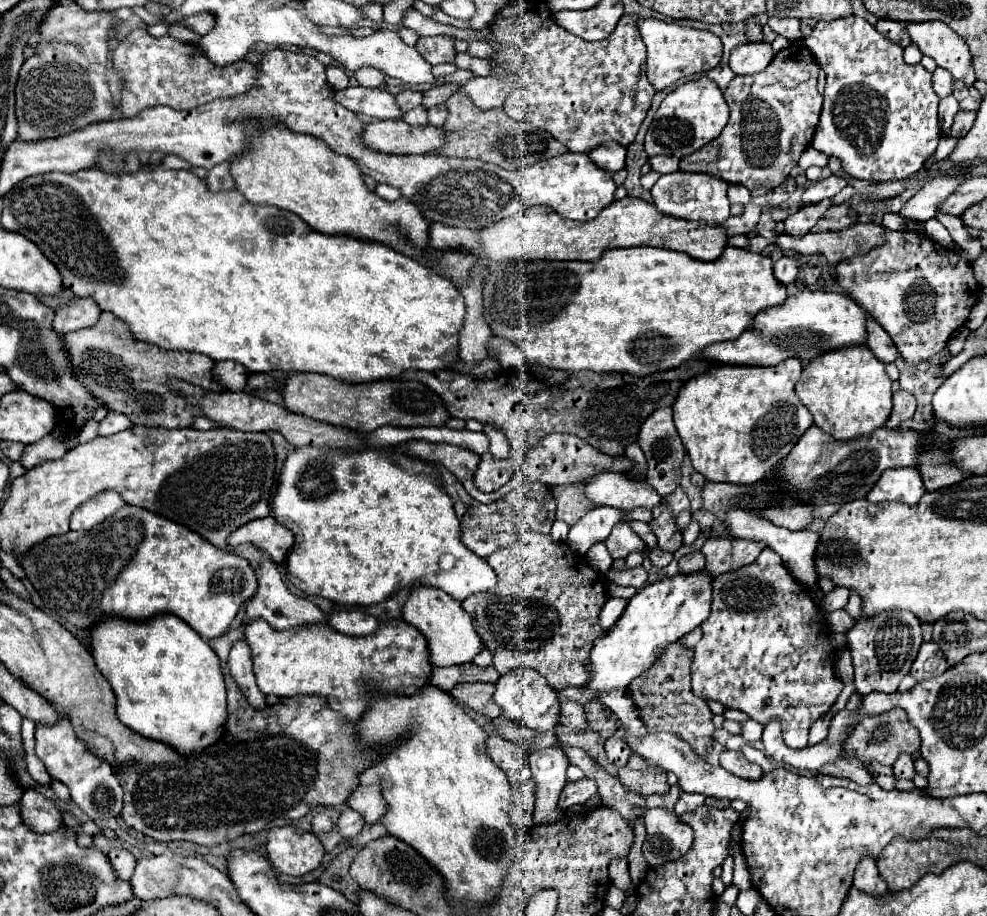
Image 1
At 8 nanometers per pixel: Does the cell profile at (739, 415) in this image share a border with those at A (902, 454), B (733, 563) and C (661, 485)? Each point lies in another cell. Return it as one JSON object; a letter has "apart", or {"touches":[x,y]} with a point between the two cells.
{"A":{"touches":[794,446]},"B":"apart","C":{"touches":[677,431]}}

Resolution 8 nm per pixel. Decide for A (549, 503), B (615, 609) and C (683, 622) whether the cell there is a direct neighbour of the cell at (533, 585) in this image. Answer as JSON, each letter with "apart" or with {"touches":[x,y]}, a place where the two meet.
{"A":{"touches":[516,540]},"B":{"touches":[599,613]},"C":{"touches":[589,657]}}

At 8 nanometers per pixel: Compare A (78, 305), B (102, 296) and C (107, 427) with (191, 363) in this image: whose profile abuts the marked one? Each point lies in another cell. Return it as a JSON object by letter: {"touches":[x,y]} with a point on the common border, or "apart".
{"A":{"touches":[86,327]},"B":{"touches":[155,343]},"C":{"touches":[123,413]}}

